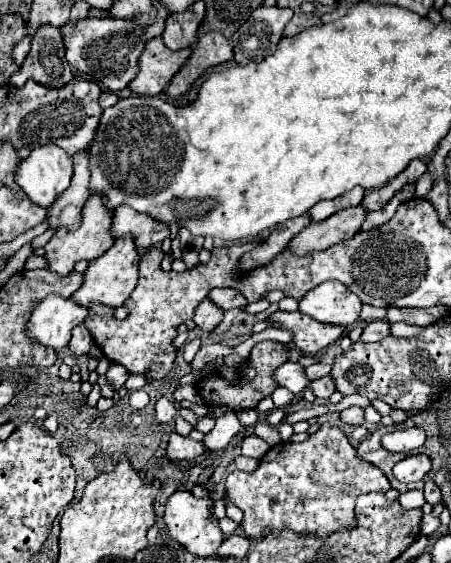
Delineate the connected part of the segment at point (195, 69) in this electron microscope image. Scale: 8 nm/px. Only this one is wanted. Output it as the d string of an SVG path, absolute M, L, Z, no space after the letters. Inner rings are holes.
M207 32L195 38L191 44L191 58L187 58L185 66L171 78L167 86L167 94L177 98L187 92L191 82L203 74L209 66L217 66L233 58L233 46L221 32Z

